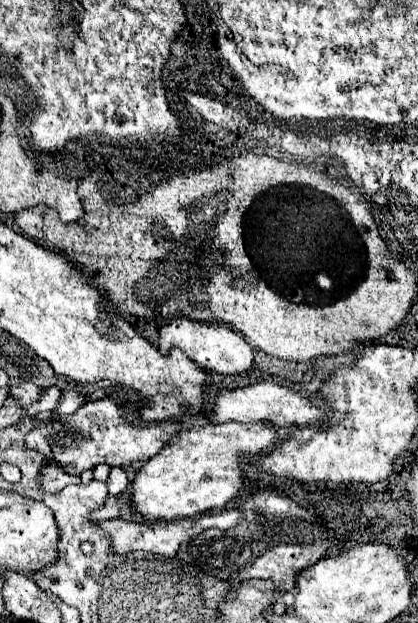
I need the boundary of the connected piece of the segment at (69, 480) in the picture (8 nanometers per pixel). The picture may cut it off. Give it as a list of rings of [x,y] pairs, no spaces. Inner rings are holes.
[[[46,464],[40,470],[40,480],[42,480],[40,484],[42,490],[48,494],[58,494],[68,484],[80,484],[78,476],[64,474],[64,470],[60,470],[60,466],[54,466],[54,464]]]

